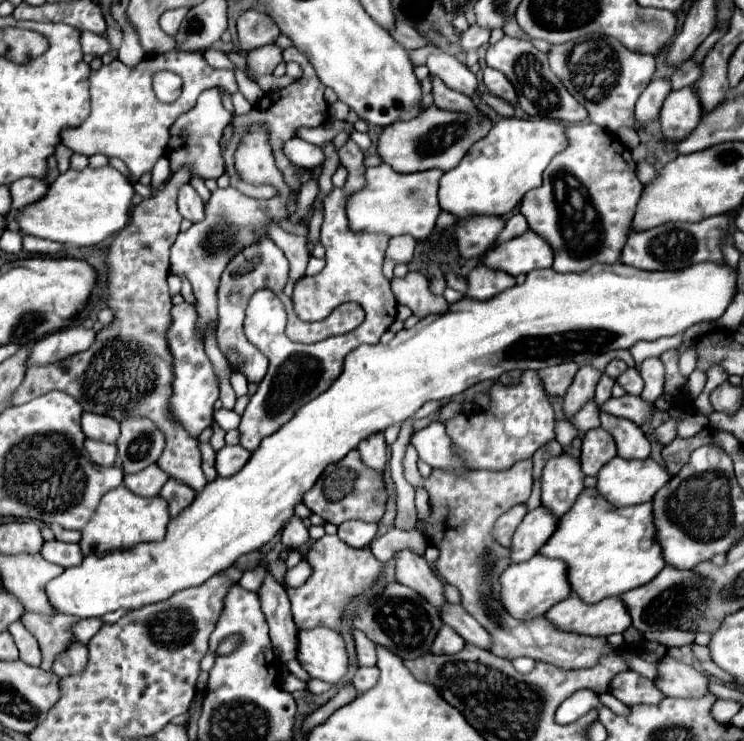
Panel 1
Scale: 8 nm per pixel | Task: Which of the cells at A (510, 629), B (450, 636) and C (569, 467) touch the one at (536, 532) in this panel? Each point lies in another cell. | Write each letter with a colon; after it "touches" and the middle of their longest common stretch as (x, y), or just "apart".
A: touches (508, 556)
B: apart
C: touches (549, 511)

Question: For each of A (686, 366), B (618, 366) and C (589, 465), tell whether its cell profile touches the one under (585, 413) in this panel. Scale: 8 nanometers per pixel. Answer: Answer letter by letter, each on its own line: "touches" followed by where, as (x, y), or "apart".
A: apart
B: apart
C: touches (590, 429)

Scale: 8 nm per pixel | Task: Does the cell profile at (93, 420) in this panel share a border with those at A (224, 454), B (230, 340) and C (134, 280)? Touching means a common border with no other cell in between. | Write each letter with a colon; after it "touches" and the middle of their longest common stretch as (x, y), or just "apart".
A: apart
B: apart
C: touches (103, 415)

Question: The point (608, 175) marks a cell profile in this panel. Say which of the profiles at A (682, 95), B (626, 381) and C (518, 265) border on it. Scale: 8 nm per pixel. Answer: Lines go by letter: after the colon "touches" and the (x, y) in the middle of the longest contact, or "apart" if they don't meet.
A: apart
B: apart
C: touches (546, 243)

